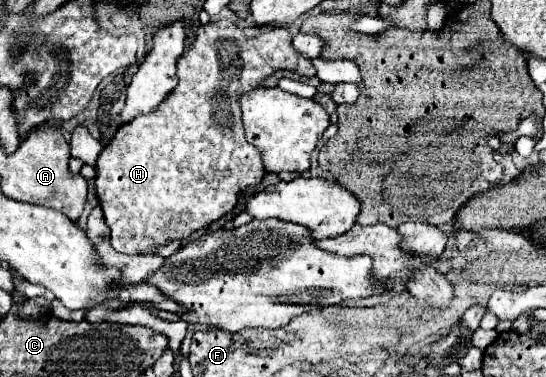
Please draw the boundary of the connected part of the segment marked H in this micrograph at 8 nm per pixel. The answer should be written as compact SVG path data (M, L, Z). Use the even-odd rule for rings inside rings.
M216 20L198 28L196 42L190 50L184 50L176 62L176 90L172 90L172 94L152 114L136 116L132 122L120 126L96 162L96 194L100 198L106 224L112 230L114 250L136 254L150 252L166 240L188 240L192 232L228 214L238 202L238 192L262 180L264 166L260 152L244 138L238 98L240 94L258 88L260 80L276 70L292 70L302 76L314 76L310 58L300 56L292 48L292 36L286 28L276 26L256 38L246 38L244 32L230 20Z

